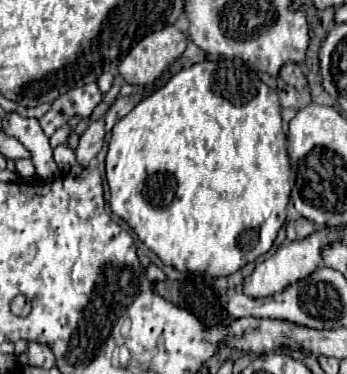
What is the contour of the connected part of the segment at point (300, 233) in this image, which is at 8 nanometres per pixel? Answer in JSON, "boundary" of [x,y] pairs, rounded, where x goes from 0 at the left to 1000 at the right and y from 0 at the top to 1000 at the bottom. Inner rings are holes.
{"boundary":[[[859,583],[847,594],[830,594],[830,610],[824,610],[824,636],[830,642],[876,642],[888,636],[893,626],[905,620],[905,599],[882,583]]]}

